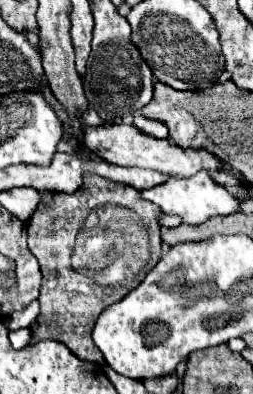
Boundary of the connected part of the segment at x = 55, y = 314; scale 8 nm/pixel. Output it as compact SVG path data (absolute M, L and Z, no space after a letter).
M86 177L84 187L74 195L58 195L54 193L52 205L44 211L36 211L28 221L28 245L32 255L38 259L42 269L42 289L40 289L40 315L30 325L32 339L30 343L38 343L42 339L54 339L64 343L78 359L90 363L102 363L104 357L100 349L90 349L90 329L94 327L96 317L108 307L110 303L110 287L102 287L94 283L92 277L86 273L78 273L68 263L72 257L74 241L78 231L84 227L86 219L86 201L88 197L98 197L98 193L116 191L118 183L102 183L100 177Z

